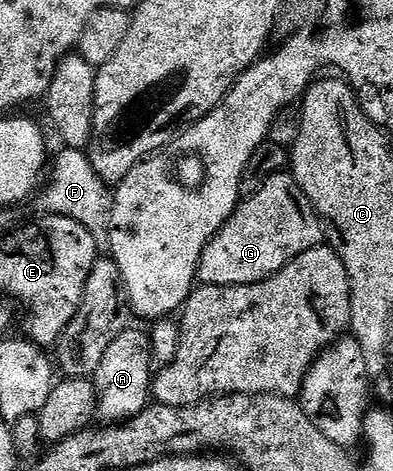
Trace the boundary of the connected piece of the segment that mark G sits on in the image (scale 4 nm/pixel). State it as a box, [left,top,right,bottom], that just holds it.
[197,174,323,287]

